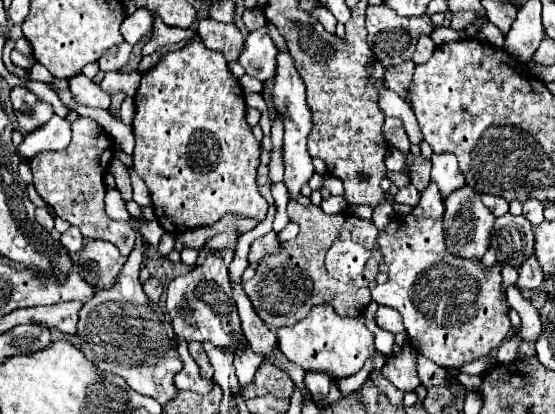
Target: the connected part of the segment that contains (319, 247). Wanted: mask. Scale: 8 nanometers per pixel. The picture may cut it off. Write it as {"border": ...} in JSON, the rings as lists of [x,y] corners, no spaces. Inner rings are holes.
{"border":[[[289,201],[287,205],[289,219],[299,225],[299,235],[293,241],[281,243],[279,253],[273,253],[271,257],[265,257],[255,271],[255,277],[243,283],[243,289],[247,297],[253,303],[255,313],[263,319],[263,323],[271,329],[277,331],[279,327],[285,325],[295,325],[303,317],[307,317],[309,309],[319,303],[329,303],[337,311],[337,315],[349,315],[349,317],[361,317],[365,307],[371,301],[371,281],[379,275],[379,263],[381,253],[377,249],[377,237],[379,231],[373,225],[373,221],[355,217],[355,215],[327,215],[319,205],[307,205],[303,207],[297,201]],[[357,235],[361,247],[369,249],[373,257],[369,259],[362,271],[351,271],[351,283],[339,283],[331,279],[327,273],[323,259],[327,249],[331,247],[333,241],[353,241],[351,237]]]}

